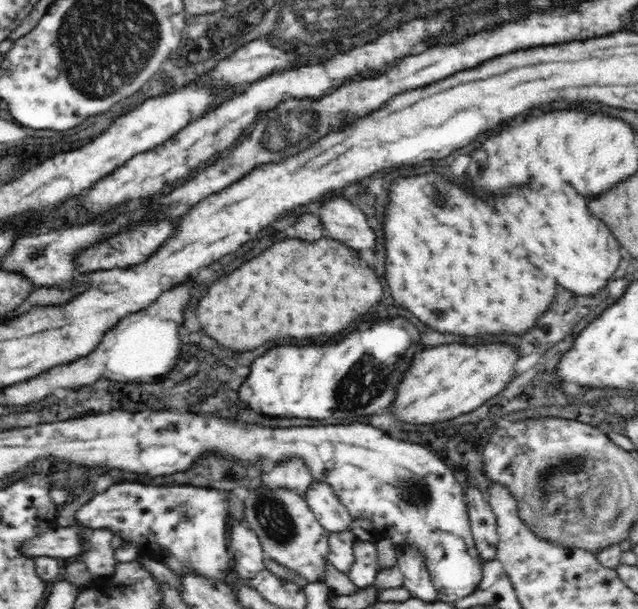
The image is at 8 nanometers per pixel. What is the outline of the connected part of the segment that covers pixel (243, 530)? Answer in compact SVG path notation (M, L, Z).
M246 522L232 523L230 529L229 551L234 559L234 569L240 578L251 580L255 574L265 569L266 555L260 540Z

